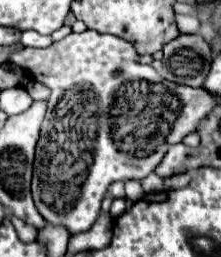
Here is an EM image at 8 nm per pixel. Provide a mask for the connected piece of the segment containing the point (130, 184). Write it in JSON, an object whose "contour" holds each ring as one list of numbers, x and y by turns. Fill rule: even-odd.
{"contour":[[126,181,126,199,130,201,138,201,144,197,144,191,142,191,142,185,138,181]]}

